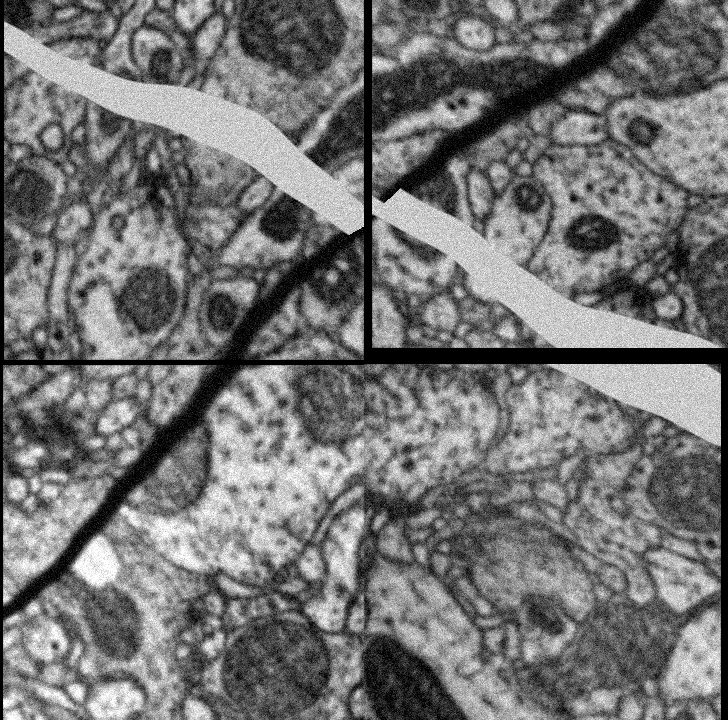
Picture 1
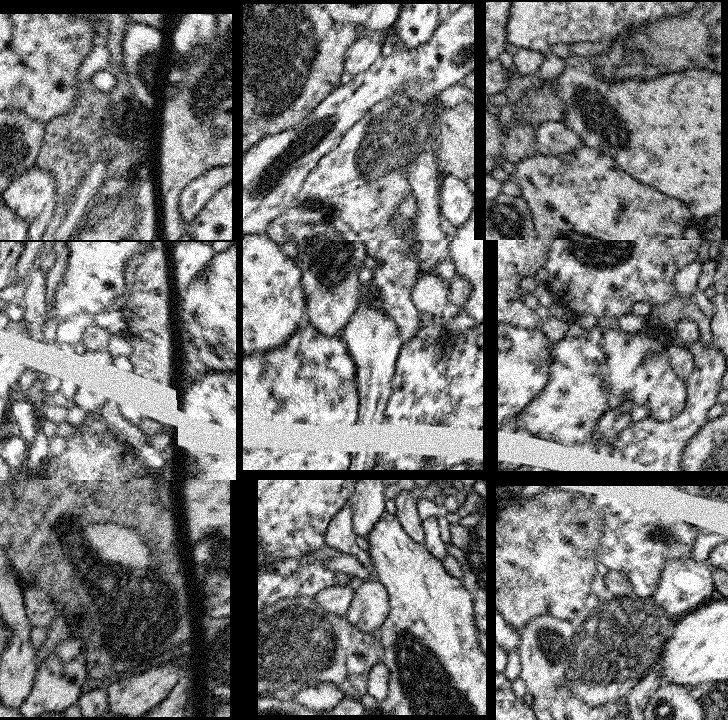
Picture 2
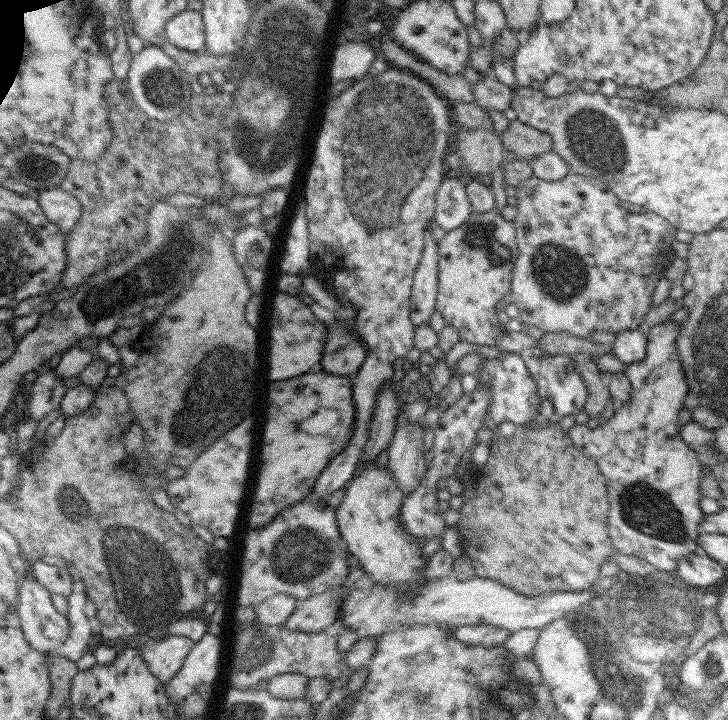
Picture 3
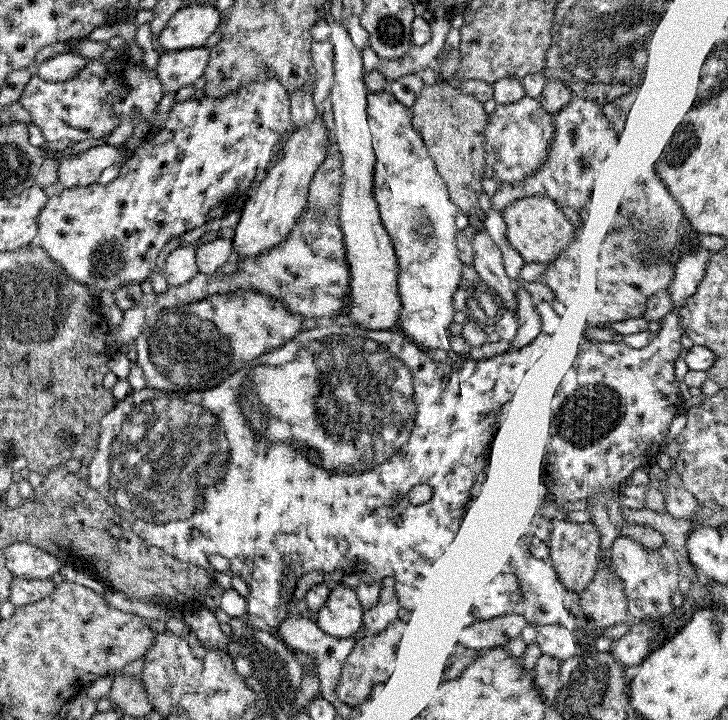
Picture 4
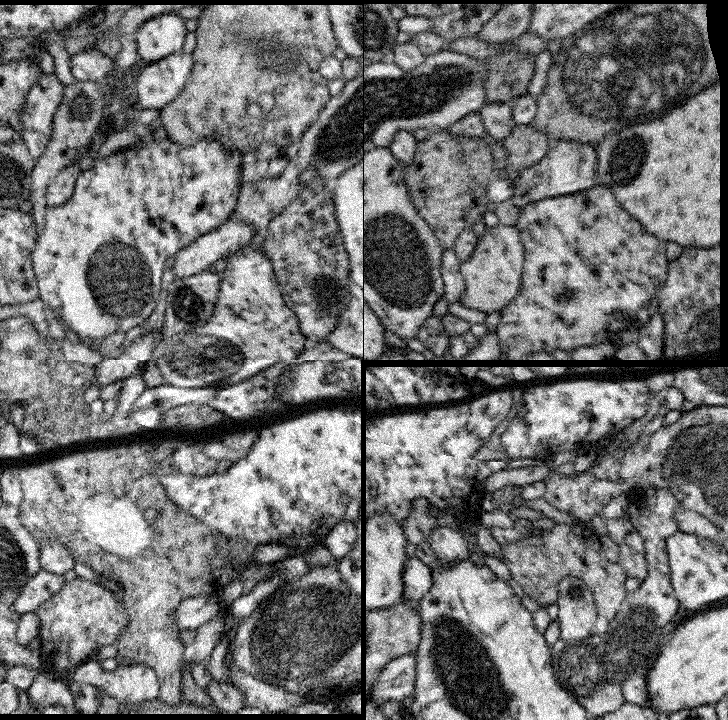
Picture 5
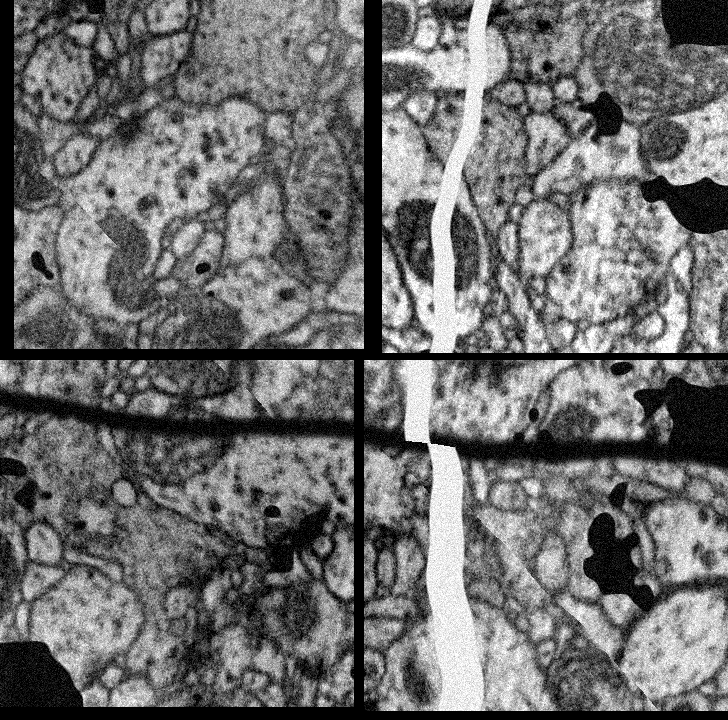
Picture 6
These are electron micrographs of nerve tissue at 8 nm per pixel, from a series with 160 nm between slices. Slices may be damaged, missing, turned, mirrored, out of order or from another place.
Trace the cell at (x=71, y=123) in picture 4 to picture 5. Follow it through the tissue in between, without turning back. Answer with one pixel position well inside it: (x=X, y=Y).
(x=47, y=95)

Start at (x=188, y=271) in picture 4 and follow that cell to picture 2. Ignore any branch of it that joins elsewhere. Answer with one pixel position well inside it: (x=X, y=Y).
(x=259, y=193)

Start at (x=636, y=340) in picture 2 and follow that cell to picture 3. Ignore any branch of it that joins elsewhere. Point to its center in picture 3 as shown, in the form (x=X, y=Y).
(x=559, y=386)

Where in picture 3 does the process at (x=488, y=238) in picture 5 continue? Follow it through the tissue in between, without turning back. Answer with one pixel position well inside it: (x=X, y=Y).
(x=475, y=265)

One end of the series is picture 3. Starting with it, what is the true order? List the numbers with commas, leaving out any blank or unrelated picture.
3, 2, 1, 5, 6, 4

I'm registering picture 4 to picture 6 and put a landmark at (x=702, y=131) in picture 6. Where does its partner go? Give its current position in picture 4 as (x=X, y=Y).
(x=708, y=135)

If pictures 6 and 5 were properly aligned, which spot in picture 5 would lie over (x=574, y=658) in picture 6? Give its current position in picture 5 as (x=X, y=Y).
(x=572, y=648)

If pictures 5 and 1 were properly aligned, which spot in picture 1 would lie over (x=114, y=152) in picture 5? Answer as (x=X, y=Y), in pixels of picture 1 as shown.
(x=141, y=165)

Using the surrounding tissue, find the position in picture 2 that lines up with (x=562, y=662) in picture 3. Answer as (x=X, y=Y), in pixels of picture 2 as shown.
(x=542, y=696)

